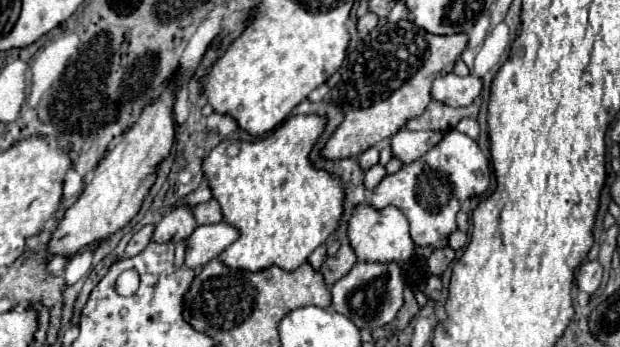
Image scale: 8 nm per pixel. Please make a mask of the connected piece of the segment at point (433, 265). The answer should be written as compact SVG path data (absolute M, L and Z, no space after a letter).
M436 247L428 257L428 269L434 275L442 275L454 261L454 251L450 247Z

